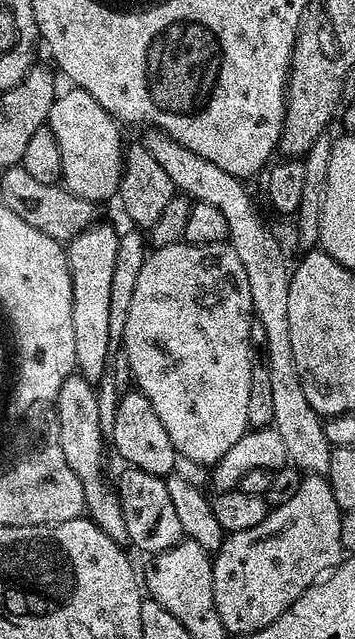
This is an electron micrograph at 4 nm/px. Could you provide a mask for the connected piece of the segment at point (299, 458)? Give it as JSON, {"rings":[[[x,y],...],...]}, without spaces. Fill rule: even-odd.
{"rings":[[[149,129],[144,132],[143,144],[150,151],[151,155],[159,161],[160,167],[171,177],[176,190],[182,195],[189,196],[190,200],[215,205],[223,213],[227,221],[229,230],[228,243],[235,249],[235,254],[239,256],[244,271],[247,273],[247,285],[251,285],[251,301],[253,302],[253,314],[255,321],[263,325],[266,333],[266,345],[263,354],[266,357],[267,369],[270,370],[271,388],[275,413],[273,414],[272,427],[283,437],[283,446],[289,454],[289,463],[302,473],[310,475],[328,476],[331,465],[331,448],[327,441],[325,424],[322,416],[317,414],[315,409],[311,409],[311,401],[307,401],[307,393],[303,393],[303,385],[299,381],[299,369],[295,369],[295,353],[291,353],[291,328],[287,326],[287,293],[289,292],[289,276],[291,274],[291,263],[285,260],[285,251],[281,248],[281,243],[277,240],[277,235],[265,224],[263,216],[257,212],[257,207],[253,204],[253,199],[249,196],[249,191],[242,180],[237,179],[231,173],[223,173],[219,165],[211,165],[207,157],[199,157],[199,153],[191,153],[179,141],[175,141],[164,131]]]}

